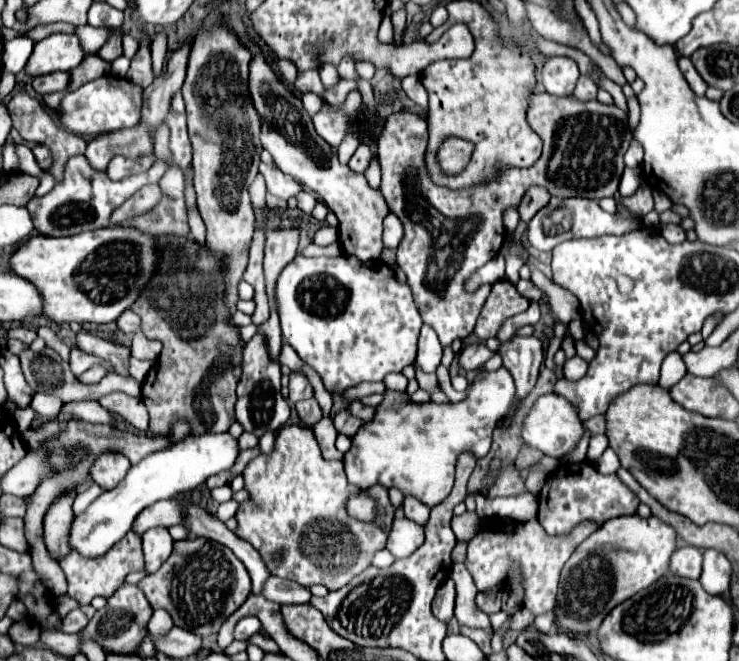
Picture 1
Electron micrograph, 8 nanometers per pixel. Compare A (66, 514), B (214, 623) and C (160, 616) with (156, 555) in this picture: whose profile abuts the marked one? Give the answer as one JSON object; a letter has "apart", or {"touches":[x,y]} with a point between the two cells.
{"A":"apart","B":{"touches":[164,560]},"C":"apart"}

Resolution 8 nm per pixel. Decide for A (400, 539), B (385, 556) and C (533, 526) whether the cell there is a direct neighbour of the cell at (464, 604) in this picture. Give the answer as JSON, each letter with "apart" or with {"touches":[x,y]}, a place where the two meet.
{"A":"apart","B":"apart","C":{"touches":[471,576]}}

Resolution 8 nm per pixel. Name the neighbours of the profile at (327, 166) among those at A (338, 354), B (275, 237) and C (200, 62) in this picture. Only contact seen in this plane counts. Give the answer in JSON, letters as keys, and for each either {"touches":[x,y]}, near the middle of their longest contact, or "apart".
{"A":{"touches":[360,258]},"B":"apart","C":{"touches":[254,104]}}

